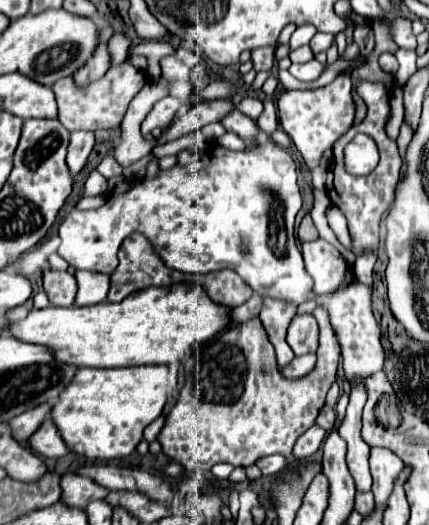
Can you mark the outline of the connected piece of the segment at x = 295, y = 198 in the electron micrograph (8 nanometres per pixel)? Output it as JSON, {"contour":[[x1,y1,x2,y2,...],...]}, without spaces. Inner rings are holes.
{"contour":[[262,133,257,145,247,151,229,151,215,143,201,149,189,165,161,169,153,179,131,179,129,191,107,197,105,205,95,211,73,209,59,227,61,245,57,253,75,269,111,275,117,269,117,249,121,241,129,233,141,231,171,269,195,275,233,269,257,295,285,299,295,305,315,301,321,309,327,309,327,295,323,299,323,295,313,293,313,279,305,271,297,247,295,215,299,209,301,193,297,187,297,165,283,147]]}

